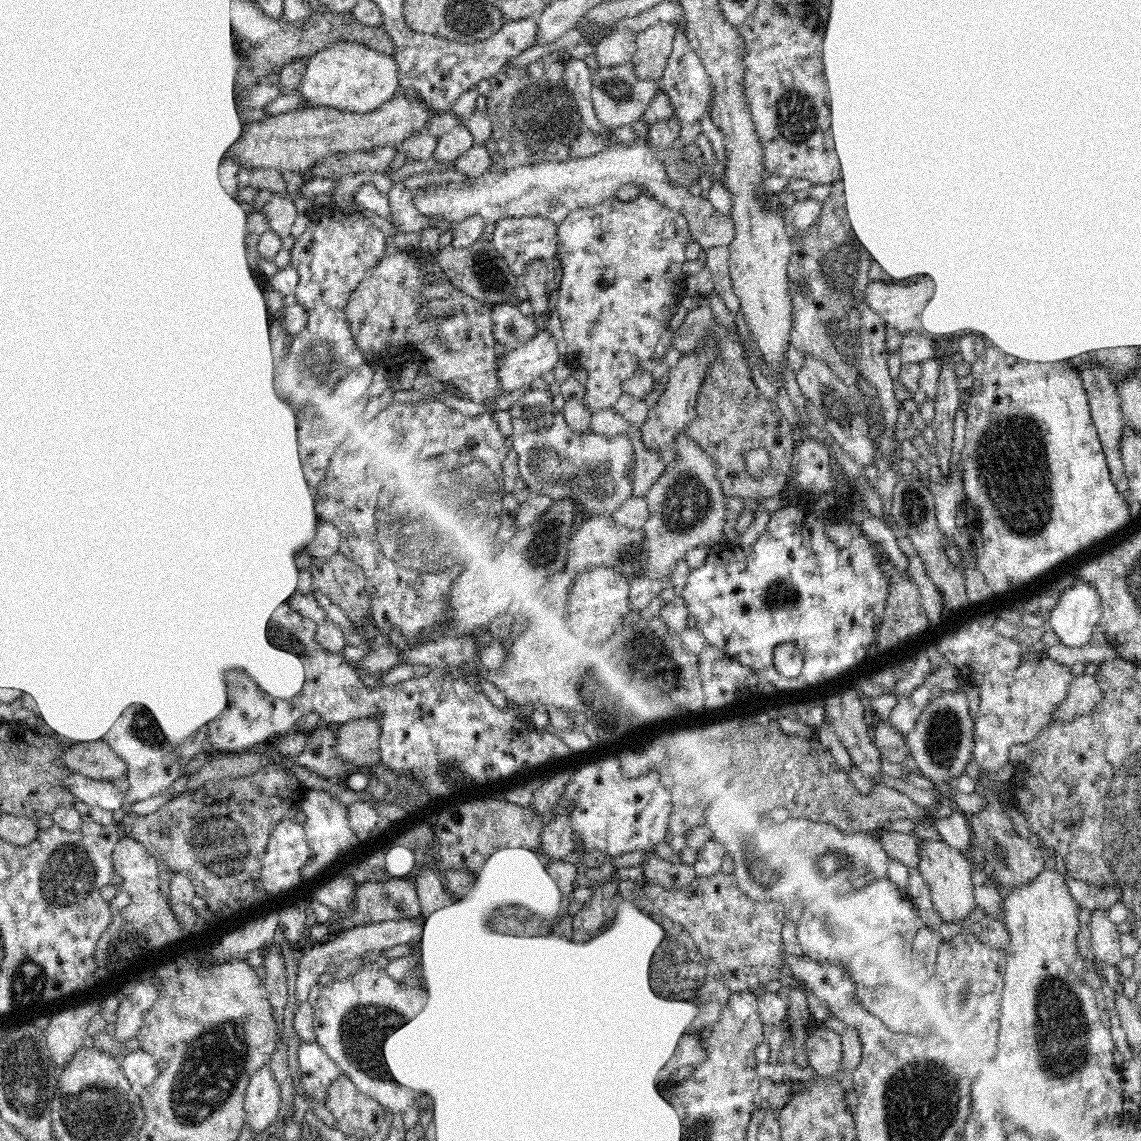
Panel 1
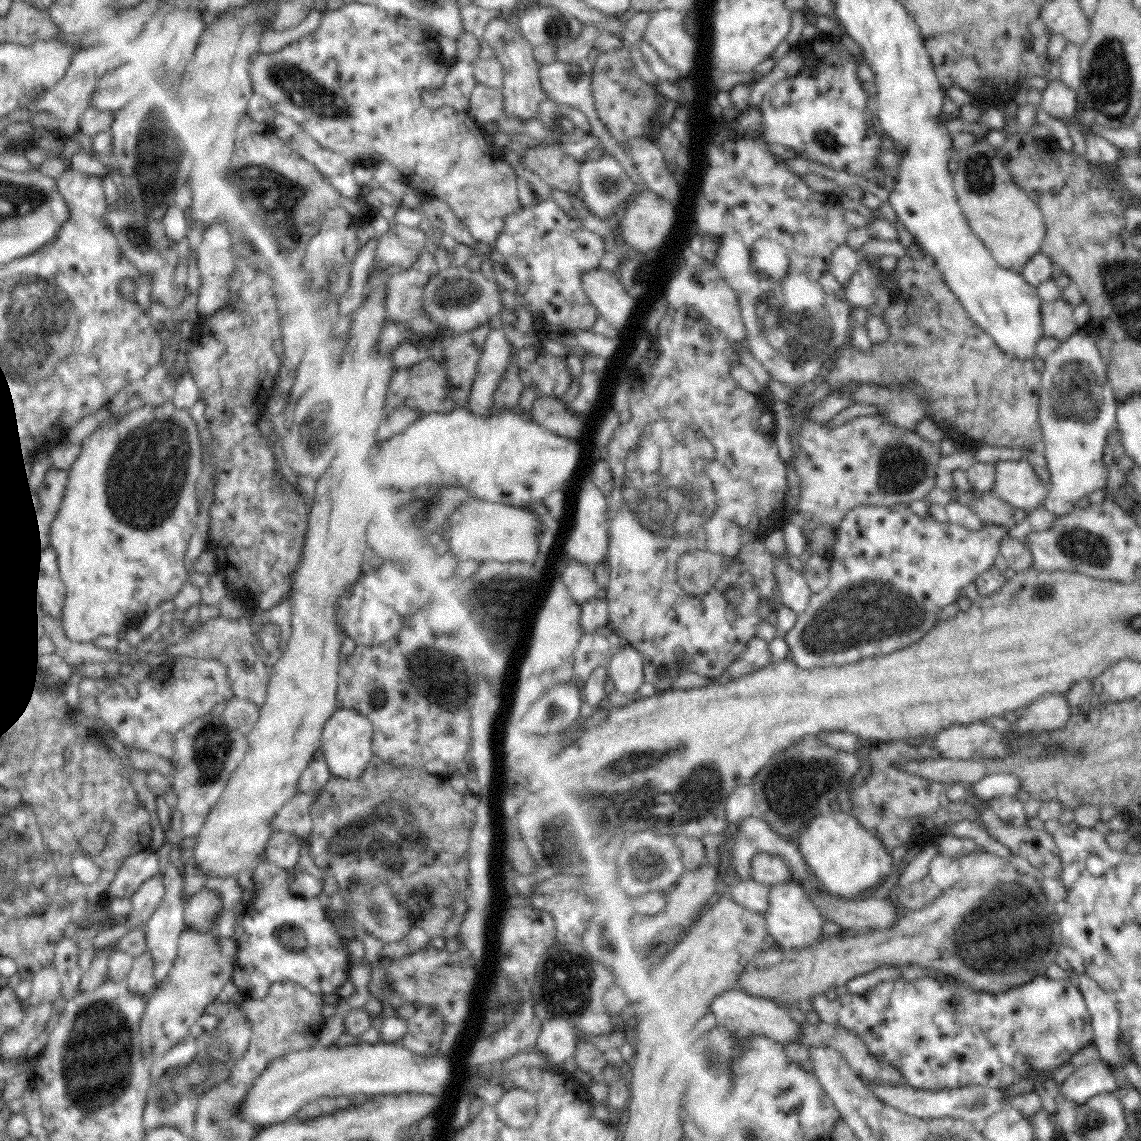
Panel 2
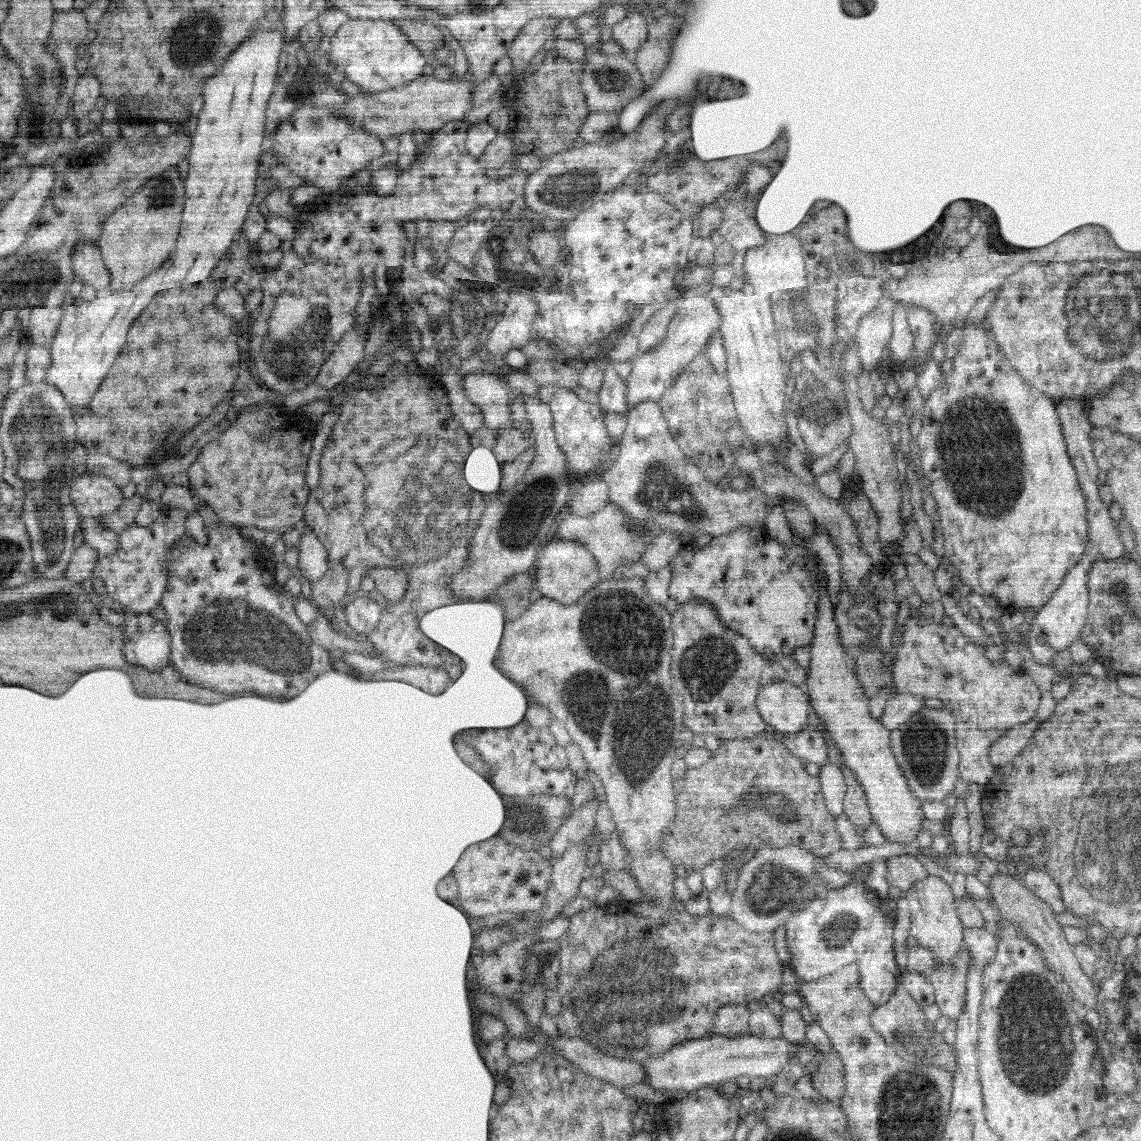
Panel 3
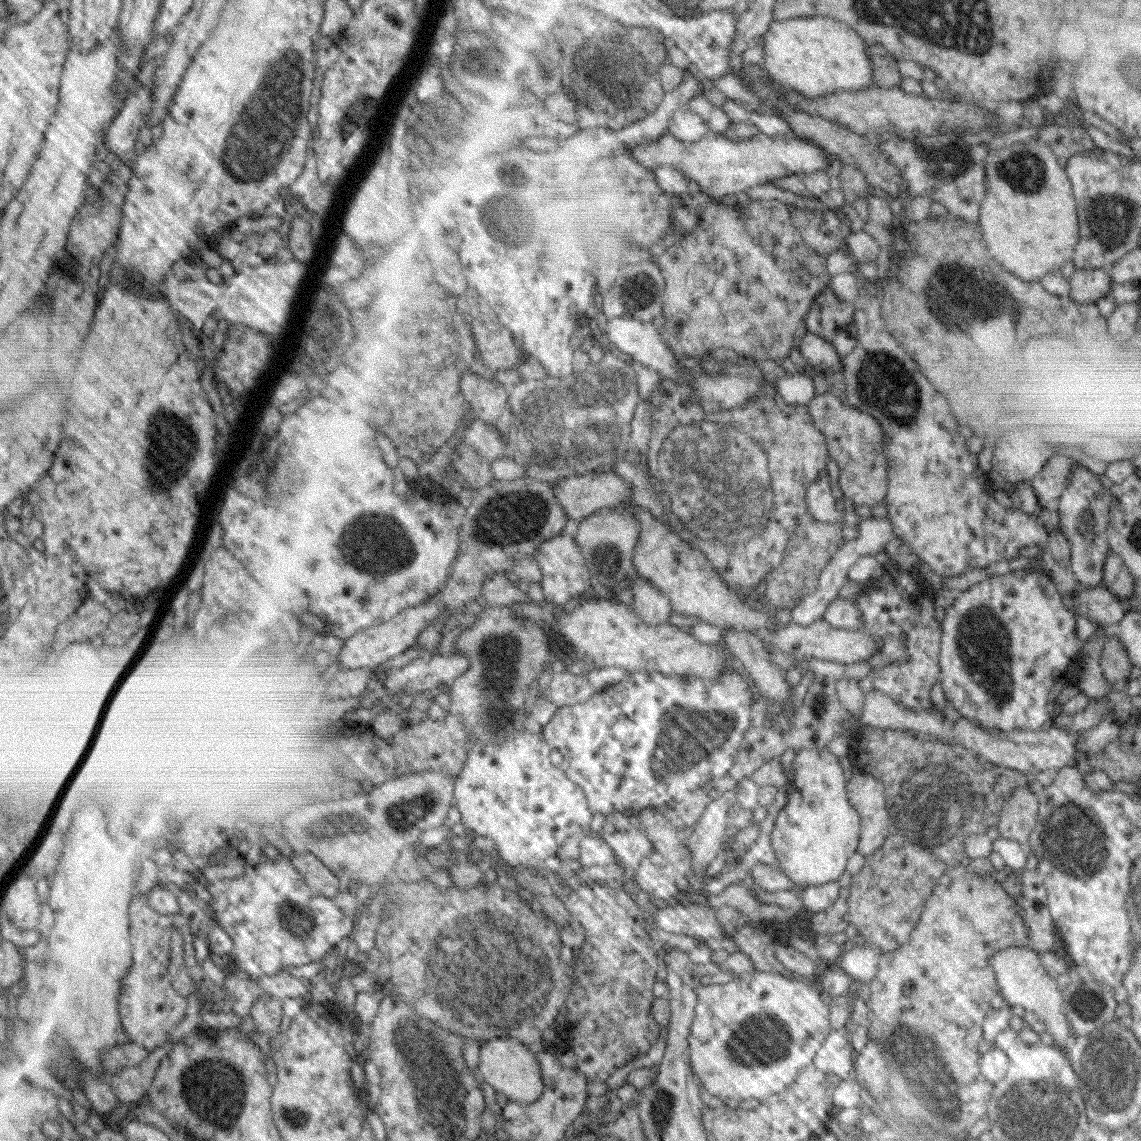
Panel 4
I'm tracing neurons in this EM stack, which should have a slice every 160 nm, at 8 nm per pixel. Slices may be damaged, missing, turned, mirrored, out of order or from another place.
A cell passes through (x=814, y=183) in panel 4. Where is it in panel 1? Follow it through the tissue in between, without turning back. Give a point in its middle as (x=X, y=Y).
(x=403, y=215)

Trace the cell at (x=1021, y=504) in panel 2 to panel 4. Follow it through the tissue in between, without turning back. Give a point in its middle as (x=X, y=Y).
(x=1021, y=454)

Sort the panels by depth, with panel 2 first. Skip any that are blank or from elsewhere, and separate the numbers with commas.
2, 3, 1, 4

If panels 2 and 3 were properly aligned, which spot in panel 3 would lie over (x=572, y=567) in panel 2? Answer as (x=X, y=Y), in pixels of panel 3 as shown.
(x=517, y=583)

